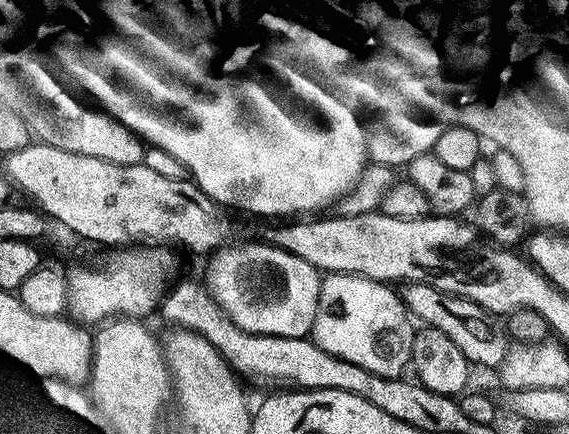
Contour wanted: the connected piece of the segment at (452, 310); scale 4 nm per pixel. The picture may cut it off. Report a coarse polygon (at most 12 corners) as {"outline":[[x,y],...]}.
{"outline":[[412,284],[402,299],[469,365],[499,369],[510,347],[497,317],[473,300]]}

